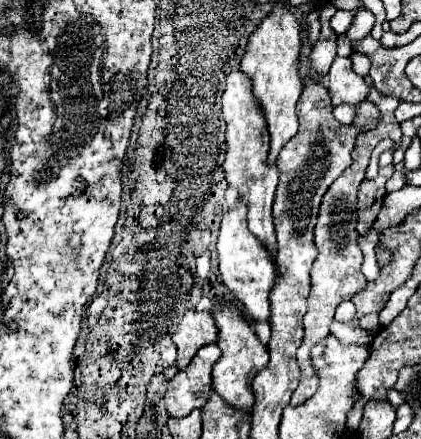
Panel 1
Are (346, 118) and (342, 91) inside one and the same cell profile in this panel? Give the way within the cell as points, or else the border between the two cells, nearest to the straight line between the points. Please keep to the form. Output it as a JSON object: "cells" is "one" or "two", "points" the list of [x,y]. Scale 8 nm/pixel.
{"cells":"two","points":[[334,107],[337,107],[342,104],[359,104]]}

